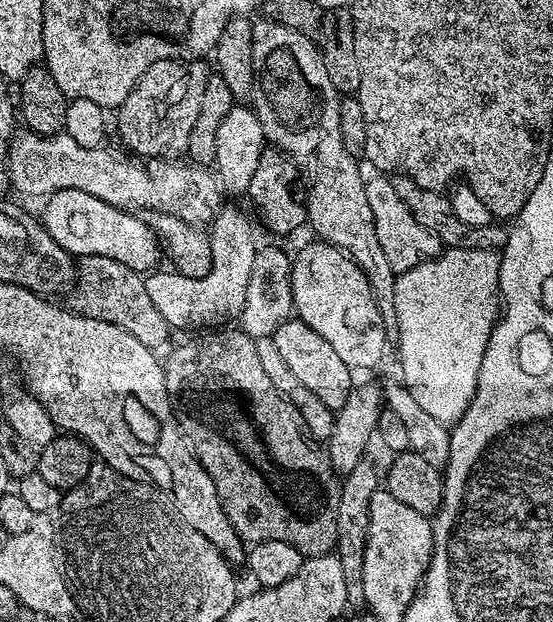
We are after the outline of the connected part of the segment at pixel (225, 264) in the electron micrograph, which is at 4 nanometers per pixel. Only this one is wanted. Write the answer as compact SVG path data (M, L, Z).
M224 206L210 224L208 234L211 267L203 278L189 278L169 269L150 272L145 277L147 295L172 328L213 329L240 318L246 303L247 284L259 245L247 216L235 207Z

